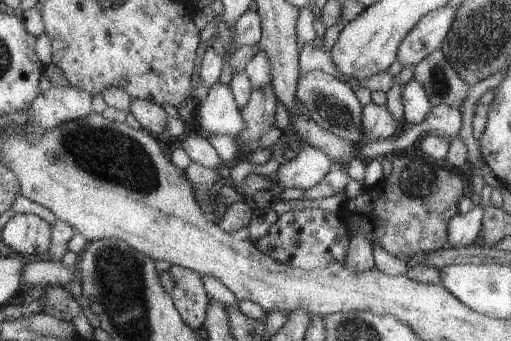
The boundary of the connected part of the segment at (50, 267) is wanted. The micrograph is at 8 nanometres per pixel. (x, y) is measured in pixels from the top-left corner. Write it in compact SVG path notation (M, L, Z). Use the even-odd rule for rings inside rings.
M45 257L33 258L21 269L20 283L24 287L50 289L53 284L65 285L74 280L81 283L78 262L67 266L63 265L61 261L50 261Z

